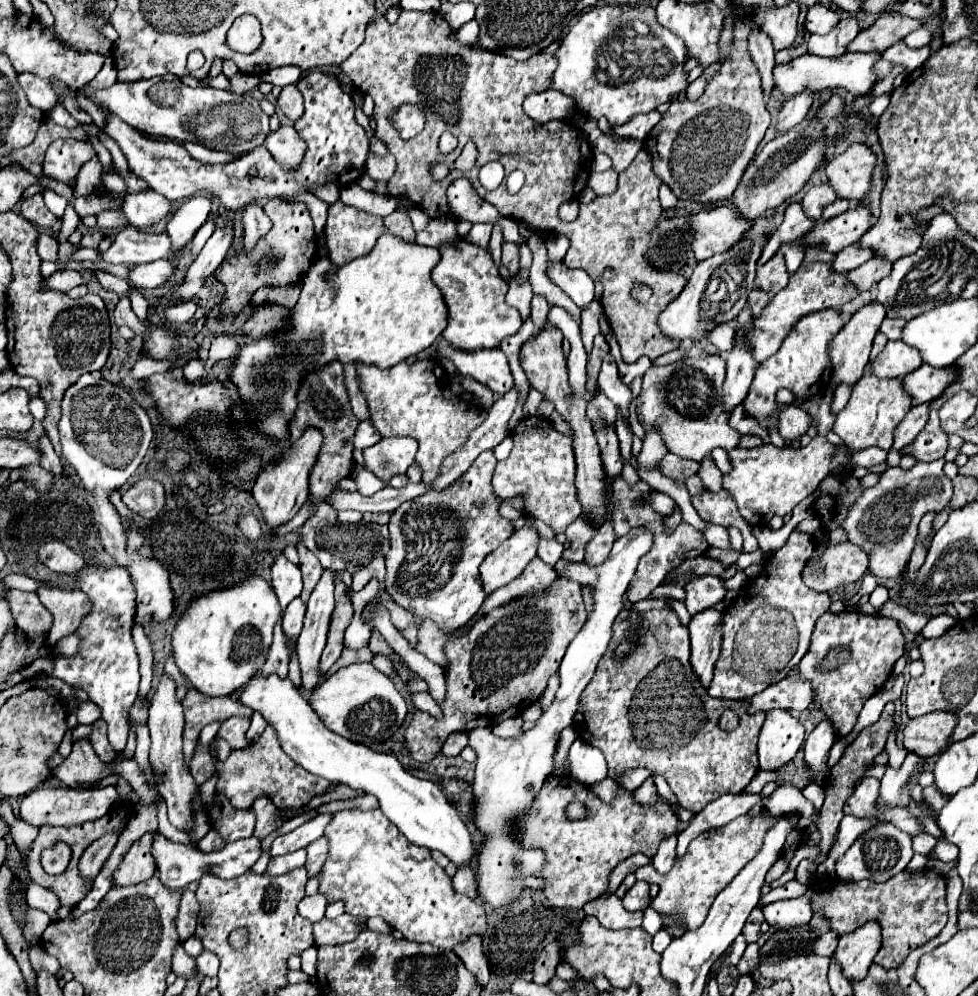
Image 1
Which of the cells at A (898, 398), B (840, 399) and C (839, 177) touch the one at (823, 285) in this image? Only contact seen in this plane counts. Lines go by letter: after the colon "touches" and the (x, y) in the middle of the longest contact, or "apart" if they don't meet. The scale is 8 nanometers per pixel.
A: apart
B: apart
C: apart

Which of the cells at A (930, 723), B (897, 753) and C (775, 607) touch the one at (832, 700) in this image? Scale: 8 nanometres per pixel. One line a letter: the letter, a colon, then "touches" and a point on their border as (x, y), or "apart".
A: apart
B: apart
C: touches (810, 638)

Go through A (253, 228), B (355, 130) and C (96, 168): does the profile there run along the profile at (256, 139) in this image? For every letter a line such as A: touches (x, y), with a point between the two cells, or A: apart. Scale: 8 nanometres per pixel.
A: apart
B: touches (134, 128)
C: apart

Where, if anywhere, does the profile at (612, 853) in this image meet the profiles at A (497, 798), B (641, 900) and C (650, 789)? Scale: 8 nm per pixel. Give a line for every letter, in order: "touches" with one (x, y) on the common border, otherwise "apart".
A: touches (519, 829)
B: apart
C: touches (642, 804)

